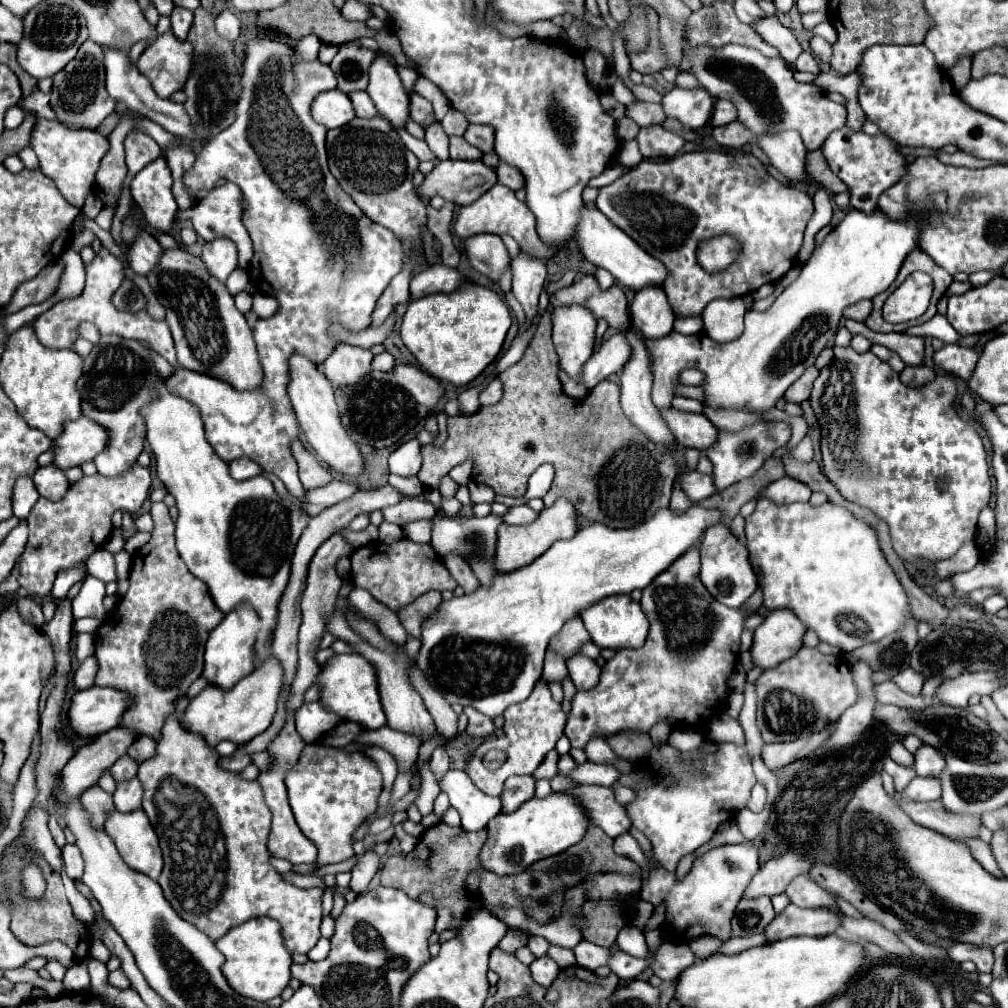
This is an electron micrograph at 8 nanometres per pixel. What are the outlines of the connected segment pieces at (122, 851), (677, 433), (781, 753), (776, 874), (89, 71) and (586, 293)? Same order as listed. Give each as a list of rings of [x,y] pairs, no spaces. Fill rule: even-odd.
[[[143,809],[127,815],[113,811],[107,817],[105,833],[115,841],[115,847],[129,869],[151,879],[159,877],[163,869],[161,847]]]
[[[673,407],[659,409],[659,413],[681,447],[703,451],[715,443],[717,427],[703,413],[687,413]]]
[[[833,723],[827,725],[825,729],[821,729],[819,733],[813,733],[805,739],[795,739],[795,741],[787,741],[787,743],[769,743],[763,747],[763,761],[765,765],[775,771],[795,759],[803,759],[807,755],[811,755],[829,735],[831,735],[831,729],[833,729]]]
[[[787,853],[779,859],[771,859],[755,873],[743,897],[751,899],[751,897],[761,897],[761,895],[767,895],[767,897],[779,895],[791,883],[793,877],[809,871],[809,867],[811,863],[805,857],[799,857],[795,853]]]
[[[87,39],[79,47],[79,53],[75,55],[75,59],[71,59],[71,63],[65,65],[53,77],[49,105],[61,123],[73,123],[85,129],[97,129],[101,121],[115,111],[115,99],[111,99],[105,89],[105,65],[103,65],[101,51],[103,49],[95,45],[95,41]]]
[[[581,275],[581,279],[573,285],[557,289],[551,293],[551,303],[555,307],[577,303],[591,309],[597,319],[607,319],[609,327],[617,327],[621,331],[629,327],[625,293],[617,285],[603,291],[593,275]]]

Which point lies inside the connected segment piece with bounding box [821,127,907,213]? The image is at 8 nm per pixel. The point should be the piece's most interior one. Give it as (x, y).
(868, 165)

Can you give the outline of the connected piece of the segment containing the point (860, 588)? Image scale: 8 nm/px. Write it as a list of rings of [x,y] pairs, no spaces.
[[[759,499],[753,515],[749,515],[745,521],[745,535],[751,563],[757,565],[761,573],[759,581],[763,585],[763,605],[769,611],[795,611],[807,629],[813,629],[821,641],[839,645],[845,653],[849,653],[867,643],[875,643],[905,625],[909,617],[907,593],[893,569],[887,565],[875,531],[867,523],[847,513],[847,509],[839,509],[839,505],[831,503],[815,509],[809,503],[777,507],[767,499]]]

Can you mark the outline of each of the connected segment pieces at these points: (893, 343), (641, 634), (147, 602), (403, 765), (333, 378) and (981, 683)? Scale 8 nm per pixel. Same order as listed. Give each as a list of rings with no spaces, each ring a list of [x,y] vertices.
[[[847,319],[845,327],[855,335],[861,333],[865,335],[871,343],[883,345],[895,353],[899,353],[899,357],[903,359],[905,365],[921,365],[924,360],[924,338],[915,337],[915,335],[905,335],[905,333],[877,333],[871,331],[865,323],[861,321],[853,321]]]
[[[611,595],[605,597],[581,613],[581,619],[593,639],[593,643],[601,649],[621,649],[621,647],[641,647],[649,633],[649,621],[637,601],[629,595]]]
[[[165,503],[151,505],[151,517],[155,523],[153,537],[133,555],[133,571],[129,577],[129,591],[121,597],[115,611],[103,623],[99,637],[95,639],[95,657],[99,659],[99,671],[95,685],[115,687],[131,693],[135,697],[135,707],[131,707],[121,725],[133,727],[151,739],[159,741],[161,729],[169,715],[175,715],[175,701],[183,697],[189,685],[203,673],[203,649],[209,637],[209,631],[219,625],[225,617],[223,611],[215,605],[213,597],[207,591],[207,585],[199,581],[183,563],[175,549],[175,523],[169,517]]]
[[[385,725],[377,731],[365,729],[355,742],[361,745],[379,745],[385,751],[389,751],[393,755],[393,759],[397,761],[397,767],[399,767],[399,773],[395,779],[395,801],[409,793],[411,769],[415,769],[417,753],[421,747],[421,741],[415,735],[401,733],[401,731],[395,731],[395,729]]]
[[[341,343],[337,345],[335,353],[331,353],[331,357],[323,363],[323,373],[333,383],[333,387],[355,385],[371,371],[371,361],[371,351]]]
[[[991,669],[987,673],[963,673],[955,679],[943,681],[935,695],[943,705],[951,707],[967,707],[967,699],[971,695],[991,695],[995,689],[1001,687],[1001,677],[997,675],[997,669]]]

